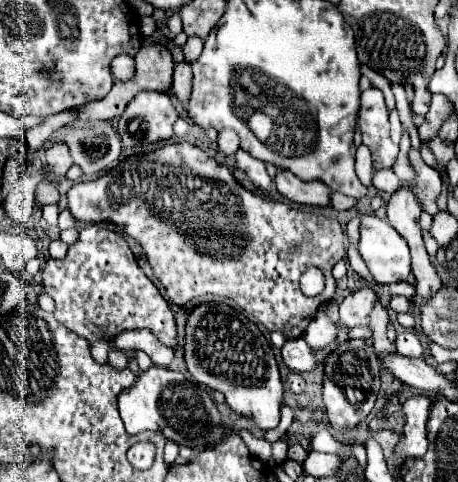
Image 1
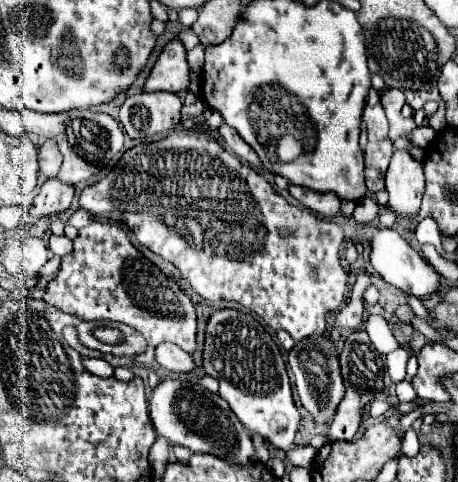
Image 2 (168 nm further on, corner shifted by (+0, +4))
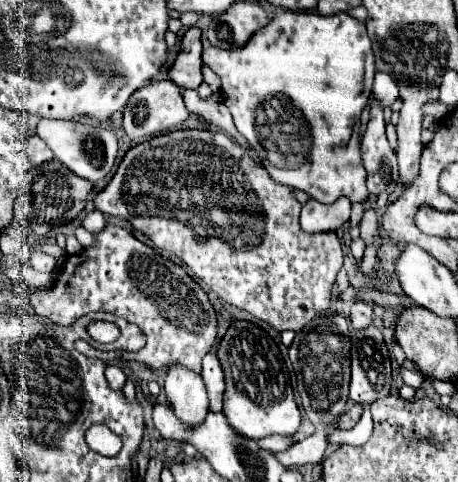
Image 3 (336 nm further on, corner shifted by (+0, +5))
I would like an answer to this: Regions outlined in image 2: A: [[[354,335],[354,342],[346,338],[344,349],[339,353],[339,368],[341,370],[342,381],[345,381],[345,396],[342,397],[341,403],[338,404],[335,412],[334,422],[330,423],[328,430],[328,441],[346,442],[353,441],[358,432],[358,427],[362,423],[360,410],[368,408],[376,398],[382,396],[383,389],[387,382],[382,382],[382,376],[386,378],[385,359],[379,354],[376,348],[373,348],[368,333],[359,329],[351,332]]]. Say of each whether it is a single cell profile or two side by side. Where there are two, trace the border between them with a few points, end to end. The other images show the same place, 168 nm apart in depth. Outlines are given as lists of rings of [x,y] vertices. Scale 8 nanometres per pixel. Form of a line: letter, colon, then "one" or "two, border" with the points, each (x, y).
A: one

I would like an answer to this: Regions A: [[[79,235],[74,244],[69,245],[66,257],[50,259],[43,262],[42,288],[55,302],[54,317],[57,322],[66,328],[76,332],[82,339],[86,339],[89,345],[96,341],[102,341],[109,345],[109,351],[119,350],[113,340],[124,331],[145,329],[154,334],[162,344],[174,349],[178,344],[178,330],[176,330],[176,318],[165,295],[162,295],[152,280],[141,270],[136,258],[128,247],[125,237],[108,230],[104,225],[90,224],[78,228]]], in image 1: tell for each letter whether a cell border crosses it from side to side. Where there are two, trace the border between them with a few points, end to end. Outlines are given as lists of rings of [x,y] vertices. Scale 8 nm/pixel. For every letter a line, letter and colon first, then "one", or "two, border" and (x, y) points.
A: one

